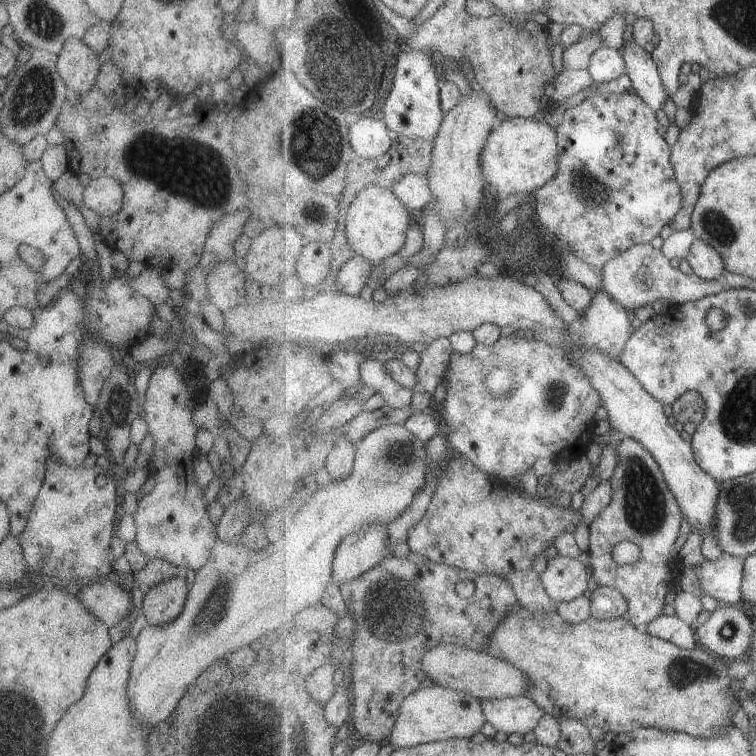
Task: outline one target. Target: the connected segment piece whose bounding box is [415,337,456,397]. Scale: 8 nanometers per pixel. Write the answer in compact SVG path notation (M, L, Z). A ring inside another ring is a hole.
M439 337L430 341L429 346L422 351L422 361L417 371L419 384L415 390L430 397L435 394L439 382L444 381L449 360L456 350L453 348L450 337Z

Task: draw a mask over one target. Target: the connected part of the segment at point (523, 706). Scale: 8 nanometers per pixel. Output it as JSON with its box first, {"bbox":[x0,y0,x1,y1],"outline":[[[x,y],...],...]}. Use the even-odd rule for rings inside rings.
{"bbox":[482,696,546,735],"outline":[[[507,696],[495,700],[482,700],[488,722],[507,735],[534,732],[546,710],[527,696]]]}

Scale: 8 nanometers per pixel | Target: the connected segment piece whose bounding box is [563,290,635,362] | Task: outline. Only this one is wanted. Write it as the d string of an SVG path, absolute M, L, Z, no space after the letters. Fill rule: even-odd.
M601 290L594 294L591 306L571 322L569 334L563 340L570 342L572 339L583 339L583 346L587 346L587 350L597 348L597 350L601 350L601 352L605 352L611 358L621 362L621 356L625 352L627 342L631 340L635 332L633 326L631 326L632 318L633 315L628 308L625 308L618 300L611 298L607 292Z

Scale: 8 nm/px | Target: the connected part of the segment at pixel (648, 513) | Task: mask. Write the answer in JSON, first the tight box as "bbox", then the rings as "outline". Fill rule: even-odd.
{"bbox":[589,436,684,629],"outline":[[[621,436],[617,445],[619,446],[617,448],[619,464],[610,478],[613,486],[613,498],[611,504],[595,518],[589,527],[589,562],[598,586],[616,588],[627,598],[629,612],[624,617],[637,628],[646,629],[651,622],[656,621],[662,615],[661,610],[667,604],[665,598],[671,592],[670,587],[678,582],[677,567],[680,564],[680,550],[677,551],[674,546],[680,535],[679,530],[683,524],[684,512],[681,510],[680,503],[676,495],[673,494],[672,488],[665,478],[664,470],[655,456],[641,442],[637,442],[631,437]],[[623,540],[635,542],[643,552],[643,560],[639,560],[637,564],[617,564],[613,560],[613,548],[615,548],[615,544],[619,544]]]}

